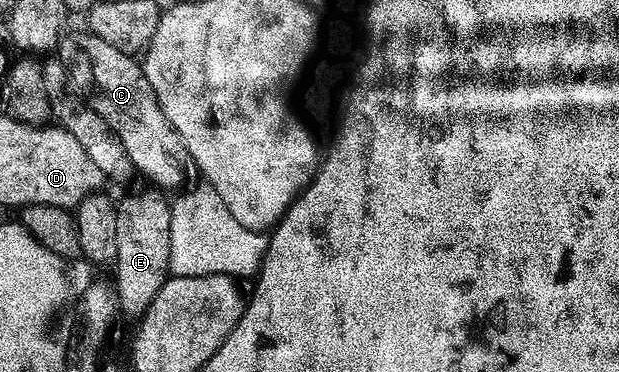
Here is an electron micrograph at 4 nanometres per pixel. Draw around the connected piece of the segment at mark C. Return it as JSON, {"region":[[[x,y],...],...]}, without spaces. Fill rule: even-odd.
{"region":[[[84,34],[80,40],[80,52],[88,59],[88,76],[92,79],[92,89],[86,92],[86,99],[92,109],[114,130],[114,134],[122,142],[126,154],[130,158],[133,169],[140,172],[148,180],[153,180],[155,187],[160,190],[176,188],[184,180],[184,175],[190,169],[190,157],[184,148],[182,138],[170,126],[166,114],[158,106],[158,98],[150,86],[148,79],[144,77],[143,63],[133,53],[118,50],[118,46],[110,46],[110,42],[102,42],[102,38],[91,34]]]}

